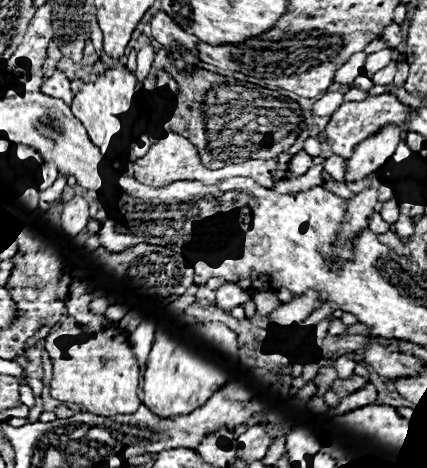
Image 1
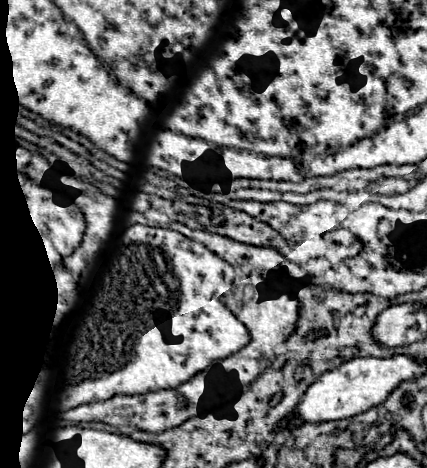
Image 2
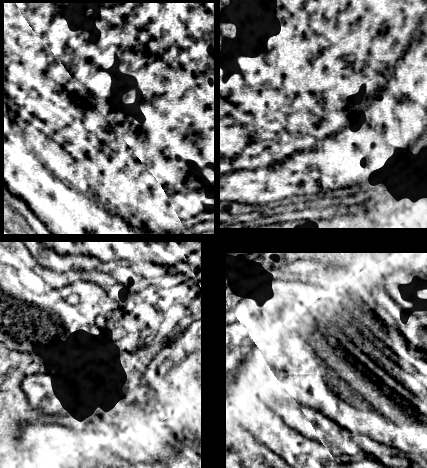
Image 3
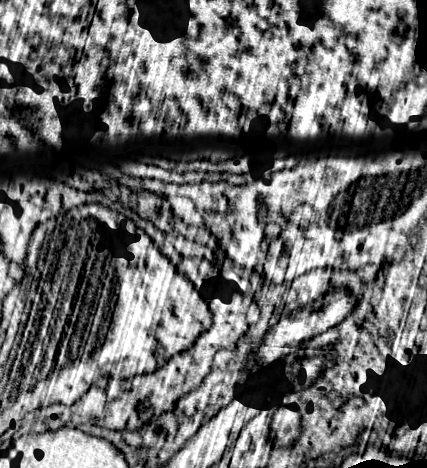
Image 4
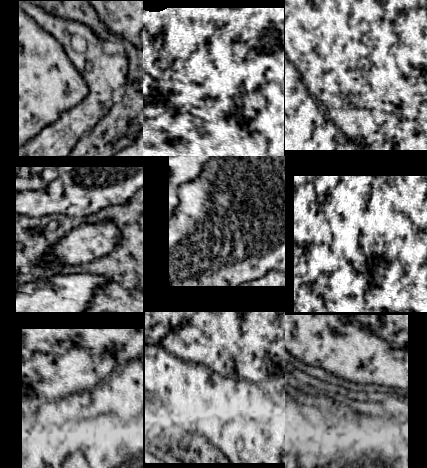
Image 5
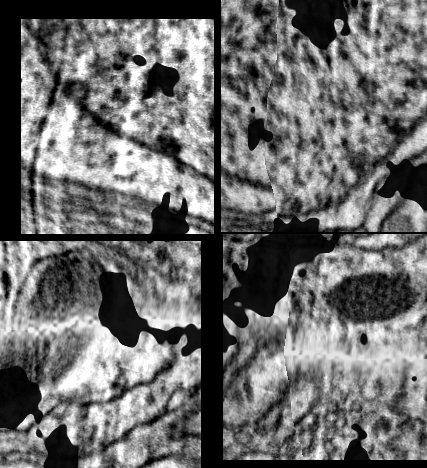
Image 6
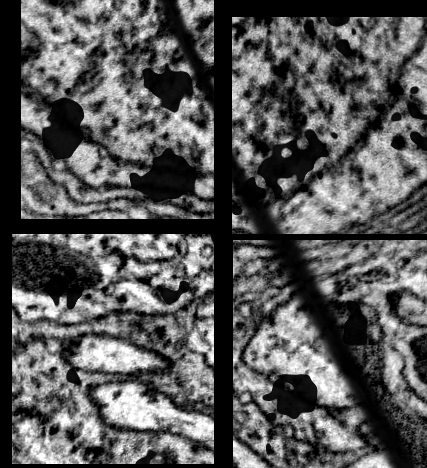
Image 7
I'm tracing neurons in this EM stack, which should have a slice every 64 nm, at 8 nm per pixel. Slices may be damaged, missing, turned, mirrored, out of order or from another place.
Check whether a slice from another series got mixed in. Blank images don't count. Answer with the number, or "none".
1

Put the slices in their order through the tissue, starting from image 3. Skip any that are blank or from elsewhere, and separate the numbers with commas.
3, 2, 5, 7, 4, 6

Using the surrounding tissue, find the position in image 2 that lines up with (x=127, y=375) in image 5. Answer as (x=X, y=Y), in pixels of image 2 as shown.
(x=402, y=128)

